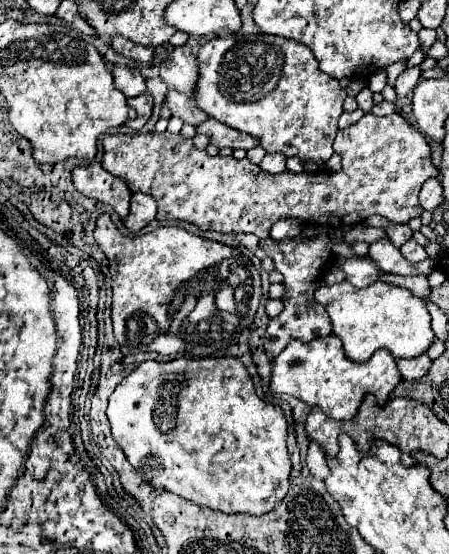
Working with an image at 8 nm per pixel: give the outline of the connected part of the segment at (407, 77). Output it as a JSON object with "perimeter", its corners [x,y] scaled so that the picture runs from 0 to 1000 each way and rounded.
{"perimeter":[[[927,117],[927,121],[913,121],[913,125],[904,125],[886,143],[882,143],[882,164],[886,164],[886,175],[904,175],[922,157],[927,157],[927,150],[931,150],[931,143],[935,143],[935,132],[940,132],[940,125]]]}

